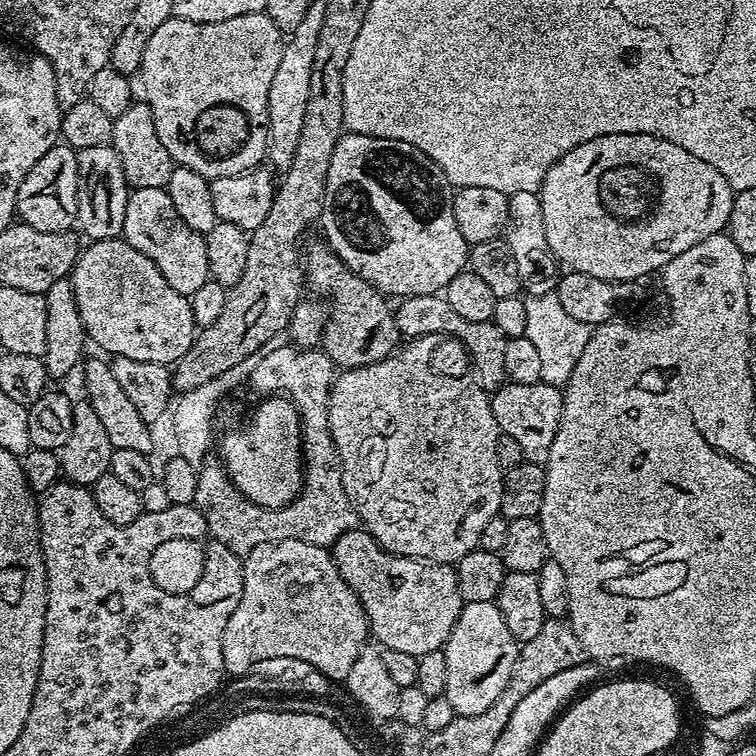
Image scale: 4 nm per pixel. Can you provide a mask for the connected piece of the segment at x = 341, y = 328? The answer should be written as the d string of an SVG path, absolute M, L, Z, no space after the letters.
M312 244L303 249L302 267L306 288L313 297L324 298L322 296L332 296L332 308L327 309L324 322L324 335L322 337L322 350L332 359L333 365L345 368L361 368L367 364L373 364L379 360L385 360L396 351L401 343L400 331L396 328L396 318L393 305L386 299L385 293L368 284L358 274L354 274L341 262L339 256L331 247L324 244Z

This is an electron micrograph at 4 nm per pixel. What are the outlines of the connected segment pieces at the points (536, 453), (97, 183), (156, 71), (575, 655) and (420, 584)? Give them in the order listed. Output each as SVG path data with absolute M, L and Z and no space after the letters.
M505 382L491 393L490 399L496 425L500 427L501 433L510 435L522 446L525 461L543 465L550 454L554 434L558 434L558 426L562 422L563 391L543 383L514 384Z
M106 143L102 146L81 148L77 151L76 157L80 179L78 182L80 201L76 211L76 224L79 231L85 237L88 235L89 241L117 239L124 230L126 202L130 191L118 154L113 150L111 143Z
M264 12L242 14L238 18L226 18L222 22L199 24L189 20L173 18L162 22L158 30L146 42L146 54L142 54L138 80L144 83L143 99L150 106L154 114L154 126L158 126L158 138L162 138L162 146L171 154L173 161L181 168L198 170L198 174L208 177L209 181L226 174L242 174L251 168L261 167L265 163L268 151L268 99L270 98L270 84L274 82L274 74L278 71L278 62L282 62L282 50L285 37L278 26Z
M564 618L545 619L542 630L538 630L538 638L530 638L519 645L516 661L512 667L512 673L508 679L508 685L498 694L494 706L490 710L482 710L477 716L457 716L445 726L443 730L427 733L423 740L427 742L428 748L489 748L494 750L494 744L498 736L502 734L511 714L517 709L518 702L530 694L554 674L562 670L569 670L585 663L589 659L588 651L578 642L571 624Z
M363 530L342 534L342 538L332 544L330 553L342 578L364 607L371 635L374 638L376 635L377 645L390 650L403 650L406 654L418 657L443 649L462 607L453 565L429 564L423 560L413 560L411 556L395 556L393 552L386 551L369 532Z

